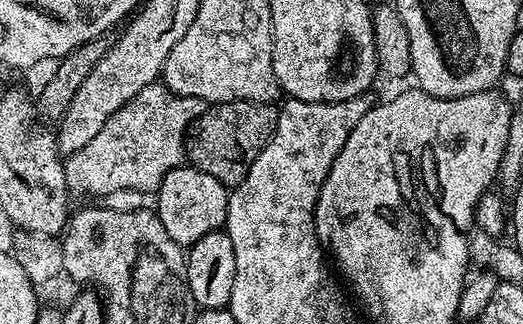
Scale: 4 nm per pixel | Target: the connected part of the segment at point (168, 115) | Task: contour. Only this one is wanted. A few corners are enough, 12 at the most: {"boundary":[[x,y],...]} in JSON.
{"boundary":[[146,85],[64,159],[84,195],[160,190],[203,99]]}

